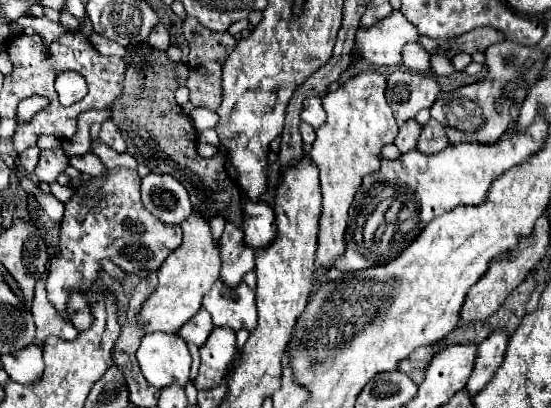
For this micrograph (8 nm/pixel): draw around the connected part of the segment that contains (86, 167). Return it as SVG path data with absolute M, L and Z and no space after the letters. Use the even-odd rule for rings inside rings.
M85 152L83 156L69 156L69 166L73 166L75 170L83 172L83 174L91 174L91 176L103 176L105 168L99 162L99 158L93 152Z

